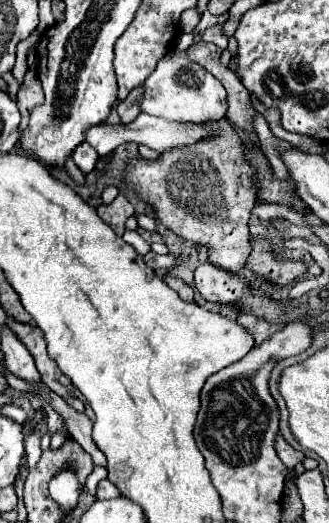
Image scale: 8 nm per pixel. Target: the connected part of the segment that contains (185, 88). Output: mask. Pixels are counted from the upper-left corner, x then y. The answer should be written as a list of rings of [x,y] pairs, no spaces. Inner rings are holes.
[[[172,49],[170,55],[166,55],[164,59],[160,59],[154,73],[144,81],[144,97],[140,101],[142,113],[182,123],[208,123],[224,119],[226,109],[228,99],[224,85],[204,67],[188,61],[186,53],[180,53],[176,49]]]

